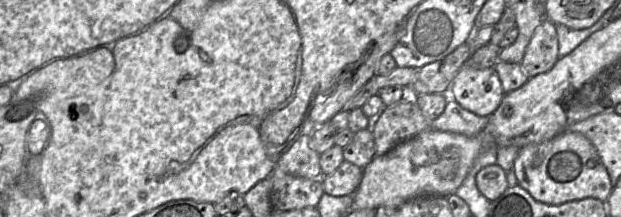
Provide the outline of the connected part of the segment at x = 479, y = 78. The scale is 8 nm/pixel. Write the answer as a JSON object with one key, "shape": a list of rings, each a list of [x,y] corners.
{"shape":[[[463,64],[449,89],[450,98],[479,116],[489,117],[504,98],[504,90],[494,67],[472,68]]]}

